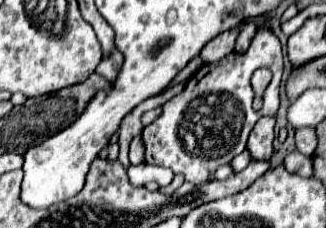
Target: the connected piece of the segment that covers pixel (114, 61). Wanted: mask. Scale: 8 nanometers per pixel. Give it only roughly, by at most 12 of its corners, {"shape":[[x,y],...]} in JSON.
{"shape":[[114,50],[96,66],[100,76],[114,82],[122,68],[122,54]]}

